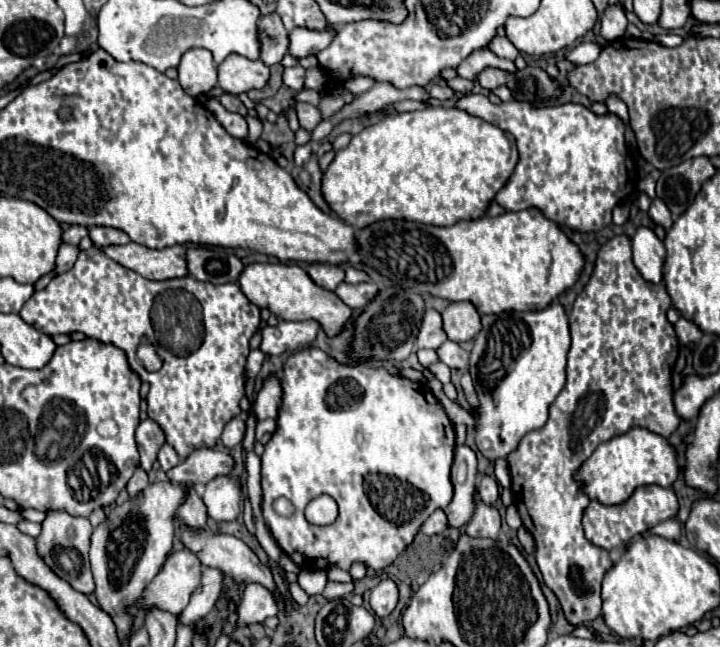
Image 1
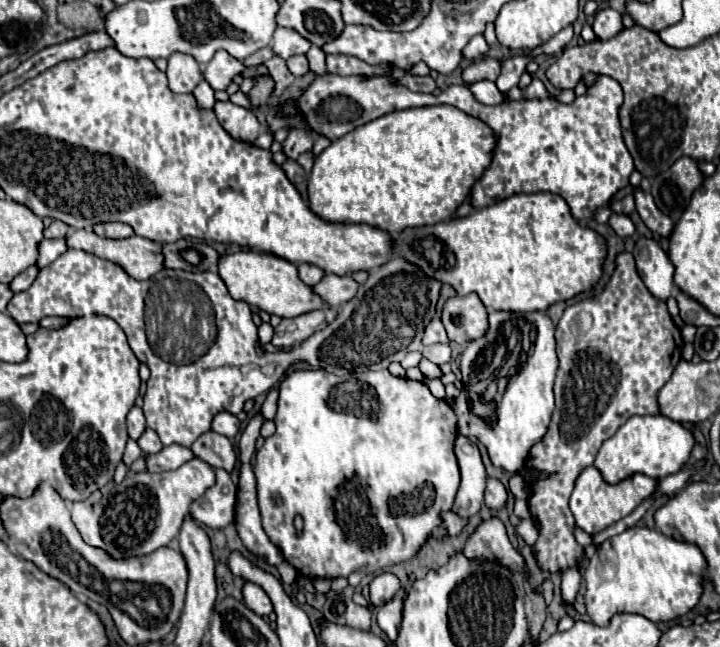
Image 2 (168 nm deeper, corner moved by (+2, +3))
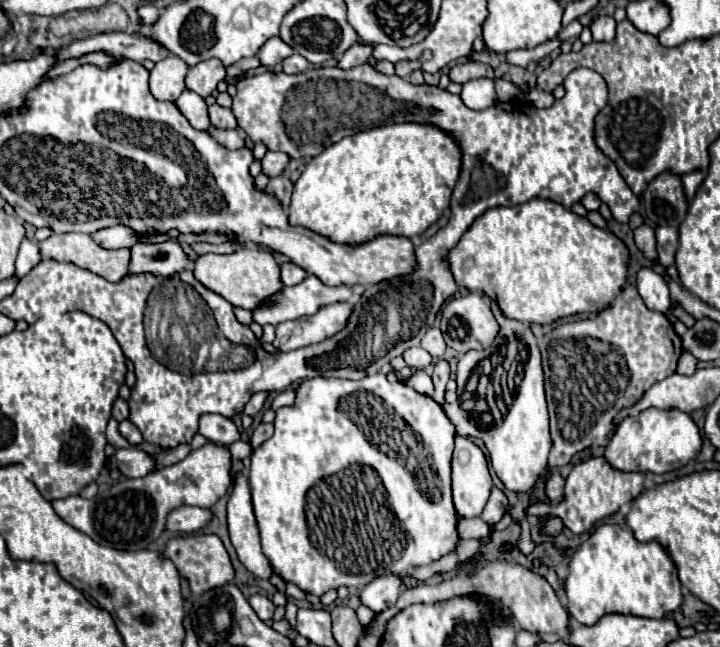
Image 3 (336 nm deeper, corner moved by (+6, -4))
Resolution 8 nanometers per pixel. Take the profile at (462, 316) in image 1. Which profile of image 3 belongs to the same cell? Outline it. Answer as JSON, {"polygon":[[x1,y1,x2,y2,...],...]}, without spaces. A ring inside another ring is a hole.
{"polygon":[[468,293,468,295,460,295,456,299,450,299,442,307,440,329,442,329,444,341,446,341,448,347,452,347,458,353,466,353,470,349,486,349,486,347,490,347,492,341,496,339,498,331,500,331,500,325,494,319,490,303,480,293]]}

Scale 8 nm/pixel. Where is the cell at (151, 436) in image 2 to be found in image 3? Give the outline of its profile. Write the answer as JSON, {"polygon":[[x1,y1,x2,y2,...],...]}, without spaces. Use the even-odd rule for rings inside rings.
{"polygon":[[124,419,124,421,118,423,118,431,120,431,120,435,122,435,130,445,138,445,138,443,142,443,142,435,140,435,140,431,138,431,128,419]]}

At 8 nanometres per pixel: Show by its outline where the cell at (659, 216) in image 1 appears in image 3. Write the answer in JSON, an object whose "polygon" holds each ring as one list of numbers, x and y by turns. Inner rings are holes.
{"polygon":[[658,227,656,229,658,241,658,261,662,267,674,265,674,255,678,249,678,229,674,227]]}

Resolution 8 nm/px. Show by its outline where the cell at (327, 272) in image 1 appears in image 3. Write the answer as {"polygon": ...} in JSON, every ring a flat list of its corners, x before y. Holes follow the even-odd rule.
{"polygon":[[290,261,286,263,280,263,280,281,284,285,294,285,294,283,300,283,302,279,306,277,306,271]]}

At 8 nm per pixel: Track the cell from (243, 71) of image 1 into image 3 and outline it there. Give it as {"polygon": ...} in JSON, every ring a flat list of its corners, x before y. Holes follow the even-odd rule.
{"polygon":[[206,59,188,67,184,83,186,89,198,93,200,97,208,97,216,91,216,85,224,81,224,77,226,77,224,65,218,59]]}

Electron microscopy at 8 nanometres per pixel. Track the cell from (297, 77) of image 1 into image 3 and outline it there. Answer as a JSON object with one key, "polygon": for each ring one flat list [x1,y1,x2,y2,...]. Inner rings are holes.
{"polygon":[[294,53,294,55,290,55,290,57,284,59,282,67,284,67,284,73,292,75,292,73,298,73,298,71,306,71,308,69,308,61,302,55]]}

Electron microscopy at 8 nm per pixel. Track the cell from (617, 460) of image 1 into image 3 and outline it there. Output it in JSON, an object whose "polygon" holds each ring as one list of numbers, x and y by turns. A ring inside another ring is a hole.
{"polygon":[[650,407,640,415,626,417,614,433,610,445,604,449,604,457,614,469,638,471,638,473,666,473,684,467,702,449,702,435,690,413,680,409,656,409]]}

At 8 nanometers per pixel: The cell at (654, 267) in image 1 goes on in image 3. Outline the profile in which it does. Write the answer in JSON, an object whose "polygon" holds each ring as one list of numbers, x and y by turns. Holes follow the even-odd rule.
{"polygon":[[648,267,640,269,636,287,648,309,658,311,658,313,666,313,670,309,668,285,666,285,664,277,660,273,656,273,654,269,648,269]]}

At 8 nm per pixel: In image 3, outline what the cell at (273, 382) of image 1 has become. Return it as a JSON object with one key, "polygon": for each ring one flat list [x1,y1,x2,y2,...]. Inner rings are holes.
{"polygon":[[244,475,236,477,234,491,228,499,228,531,242,565,256,577,270,579,272,567,260,547,258,525,250,503,250,487]]}

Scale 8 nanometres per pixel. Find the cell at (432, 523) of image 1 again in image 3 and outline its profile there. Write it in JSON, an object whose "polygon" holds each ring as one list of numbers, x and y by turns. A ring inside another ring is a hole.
{"polygon":[[480,517,472,519,460,519,458,523,458,533,462,539,484,539,488,535,488,525]]}

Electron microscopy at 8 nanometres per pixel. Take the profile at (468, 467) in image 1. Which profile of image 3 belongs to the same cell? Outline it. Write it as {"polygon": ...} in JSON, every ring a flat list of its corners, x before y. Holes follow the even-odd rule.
{"polygon":[[456,435,452,453,452,493,460,517,478,517,490,497,492,477,482,449,468,437]]}

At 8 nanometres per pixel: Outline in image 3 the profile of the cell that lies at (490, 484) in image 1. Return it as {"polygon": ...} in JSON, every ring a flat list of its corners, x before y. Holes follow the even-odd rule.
{"polygon":[[494,487,490,499,488,499,488,503,480,515,490,525,490,535,494,533,494,525,506,515,506,511,508,511,508,499,498,487]]}

